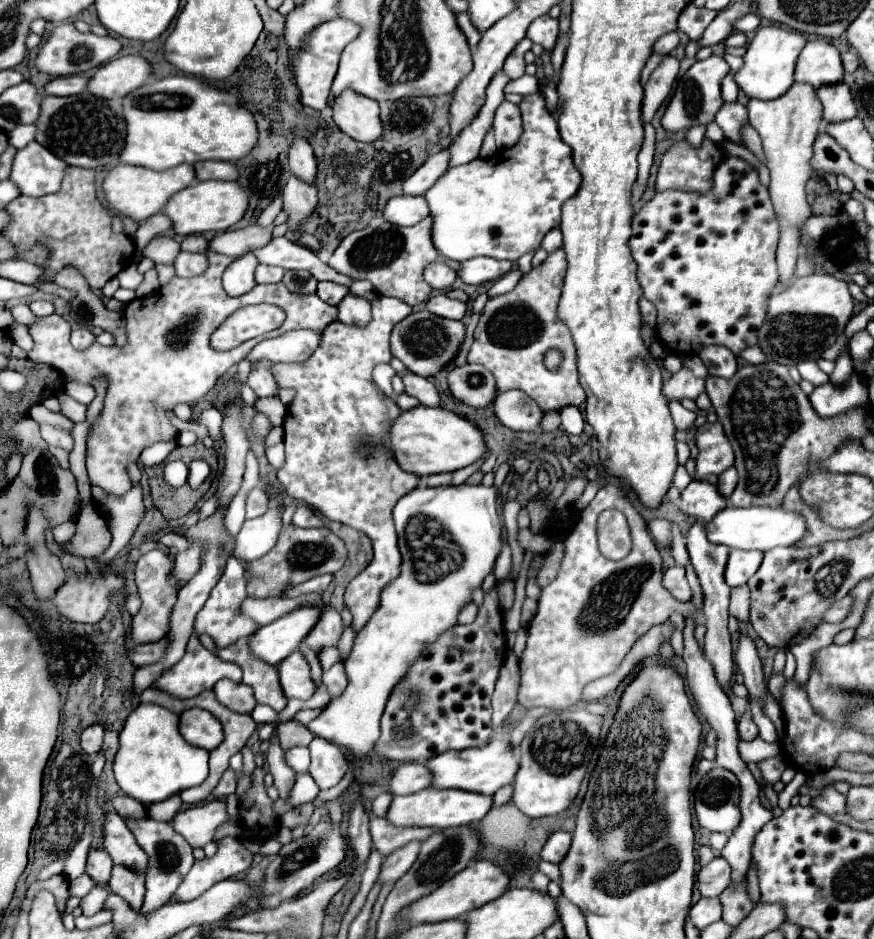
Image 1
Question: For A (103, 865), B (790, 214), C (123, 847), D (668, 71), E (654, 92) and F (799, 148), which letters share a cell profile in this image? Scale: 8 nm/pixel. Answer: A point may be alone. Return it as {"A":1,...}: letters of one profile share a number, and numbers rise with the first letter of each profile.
{"A":1,"B":2,"C":3,"D":4,"E":4,"F":2}

